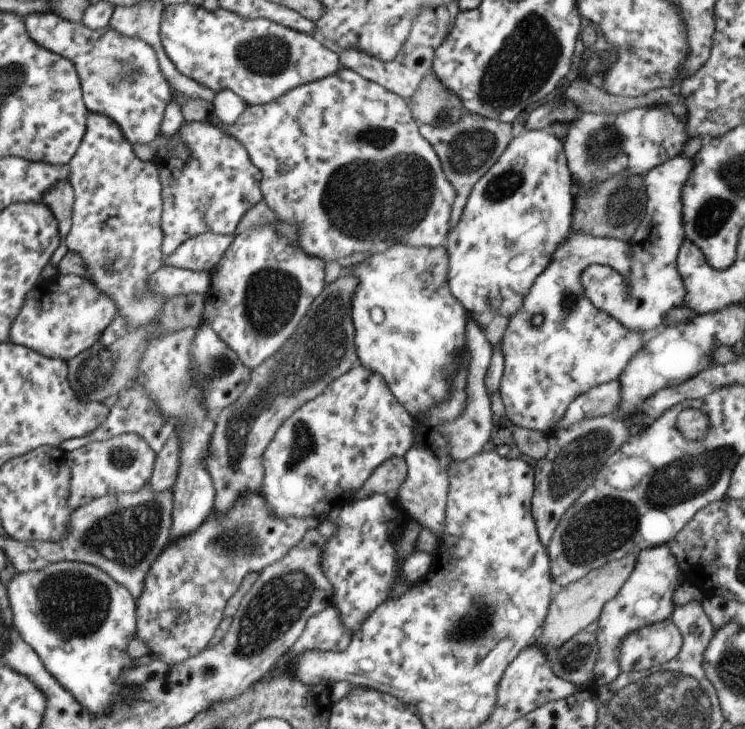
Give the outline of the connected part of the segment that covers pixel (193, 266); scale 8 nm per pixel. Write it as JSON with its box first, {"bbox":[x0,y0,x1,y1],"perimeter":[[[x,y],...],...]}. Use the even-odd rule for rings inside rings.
{"bbox":[163,233,234,273],"perimeter":[[[216,233],[193,236],[178,246],[171,255],[163,254],[163,264],[166,267],[211,273],[234,237],[234,234]]]}

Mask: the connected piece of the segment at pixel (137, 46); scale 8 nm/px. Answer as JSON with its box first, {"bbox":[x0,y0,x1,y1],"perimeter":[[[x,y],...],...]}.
{"bbox":[25,11,173,145],"perimeter":[[[51,11],[30,13],[25,18],[30,38],[33,38],[46,50],[62,55],[74,63],[81,79],[83,101],[87,110],[96,114],[105,114],[114,119],[125,133],[125,137],[134,145],[150,144],[159,136],[159,130],[166,105],[173,100],[170,86],[161,73],[154,49],[146,41],[126,38],[121,32],[110,27],[90,30],[84,23],[75,23],[61,18]]]}

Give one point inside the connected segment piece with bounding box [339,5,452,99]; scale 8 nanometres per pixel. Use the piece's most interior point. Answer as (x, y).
(403, 75)

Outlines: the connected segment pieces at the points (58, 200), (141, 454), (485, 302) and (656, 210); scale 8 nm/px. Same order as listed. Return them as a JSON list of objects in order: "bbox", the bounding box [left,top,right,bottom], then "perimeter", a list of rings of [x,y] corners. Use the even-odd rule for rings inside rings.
[{"bbox":[43,181,74,239],"perimeter":[[[68,181],[58,183],[49,193],[43,196],[43,202],[50,207],[57,217],[59,234],[62,239],[68,236],[73,219],[74,191]]]},{"bbox":[65,433,156,509],"perimeter":[[[122,433],[105,441],[94,441],[65,455],[71,468],[72,492],[69,506],[77,509],[106,495],[119,495],[140,490],[150,482],[155,467],[156,453],[150,445],[134,433]]]},{"bbox":[445,129,574,396],"perimeter":[[[549,129],[526,131],[522,136],[514,137],[486,174],[476,181],[459,221],[449,228],[445,248],[449,254],[447,277],[451,293],[492,345],[491,361],[485,376],[489,396],[499,390],[504,374],[505,358],[501,344],[510,317],[519,310],[536,278],[551,263],[555,250],[569,238],[574,205],[574,182],[562,140]]]},{"bbox":[581,156,693,336],"perimeter":[[[678,156],[655,166],[645,174],[643,184],[647,194],[647,208],[642,222],[638,225],[633,237],[628,241],[632,254],[631,271],[628,278],[616,274],[614,270],[608,268],[608,265],[589,266],[581,274],[584,294],[591,300],[591,303],[595,307],[610,313],[628,330],[638,331],[650,336],[662,327],[666,313],[685,304],[686,289],[677,269],[677,256],[681,243],[685,241],[681,192],[692,169],[693,158],[687,159]]]}]

